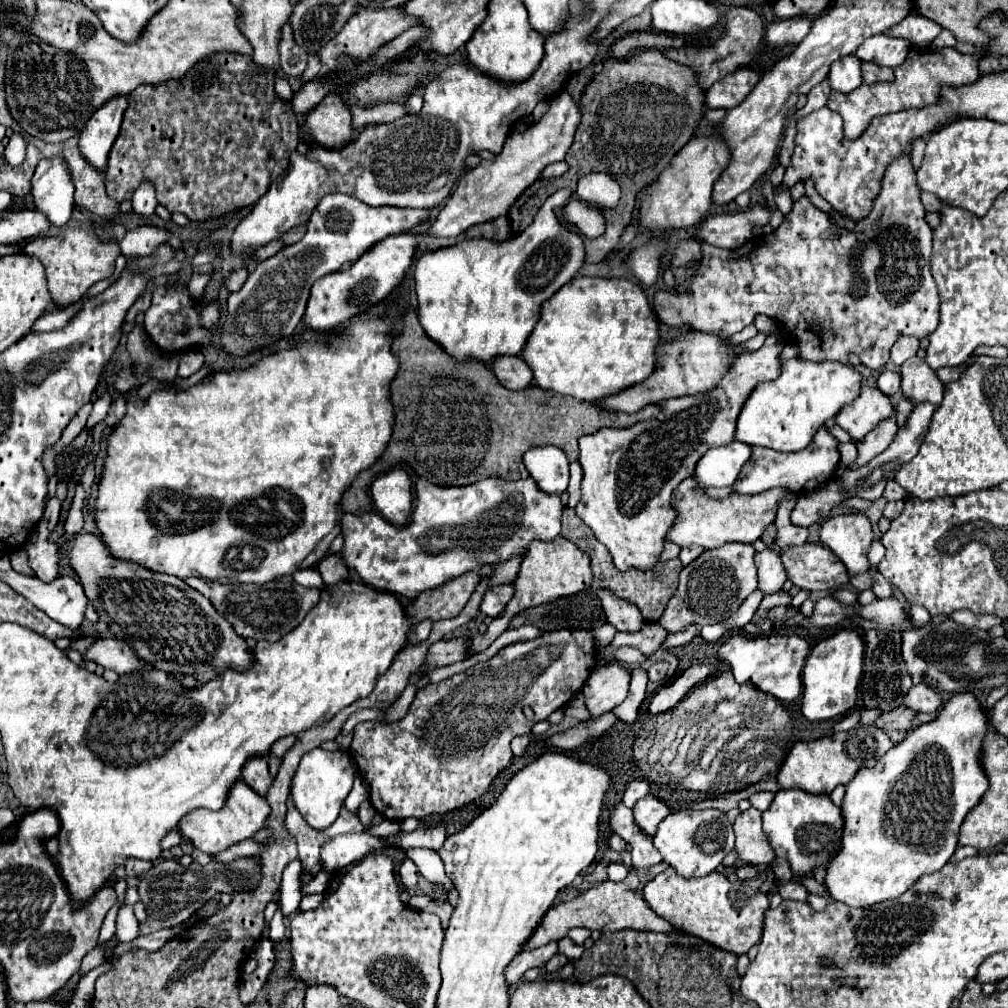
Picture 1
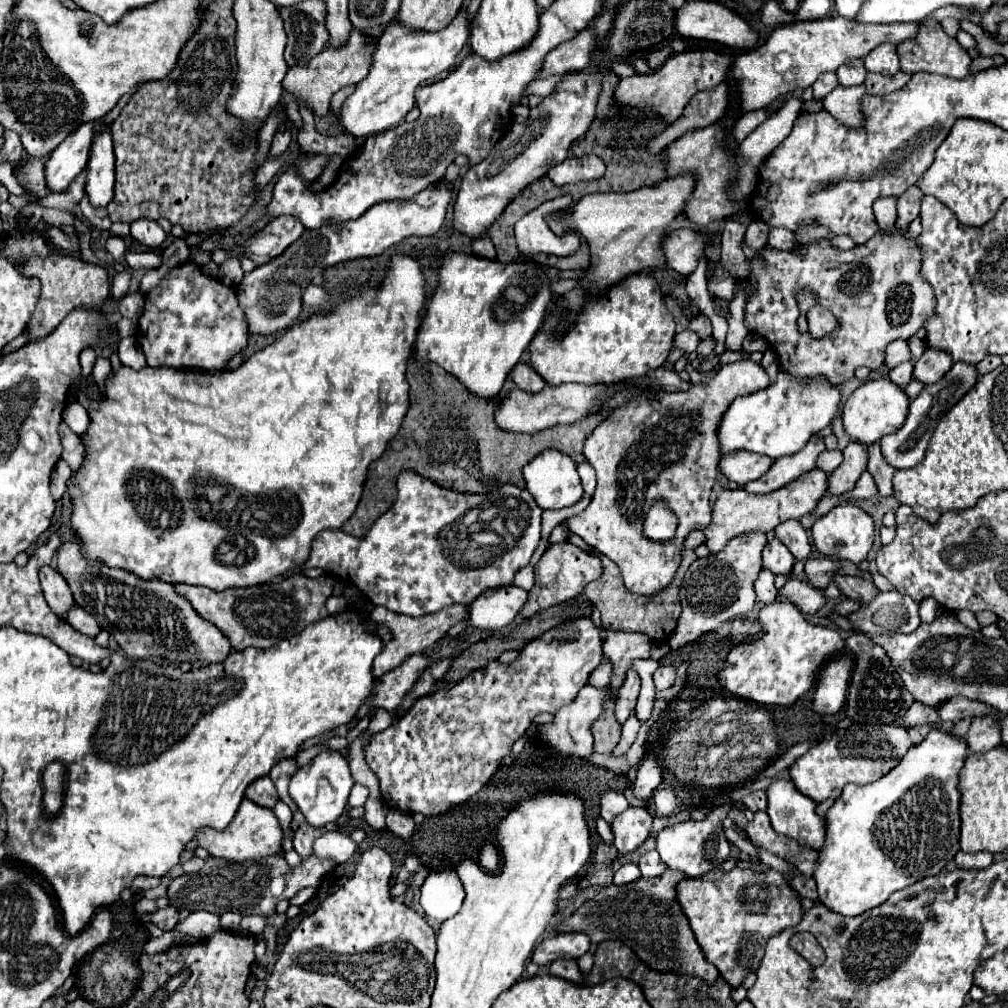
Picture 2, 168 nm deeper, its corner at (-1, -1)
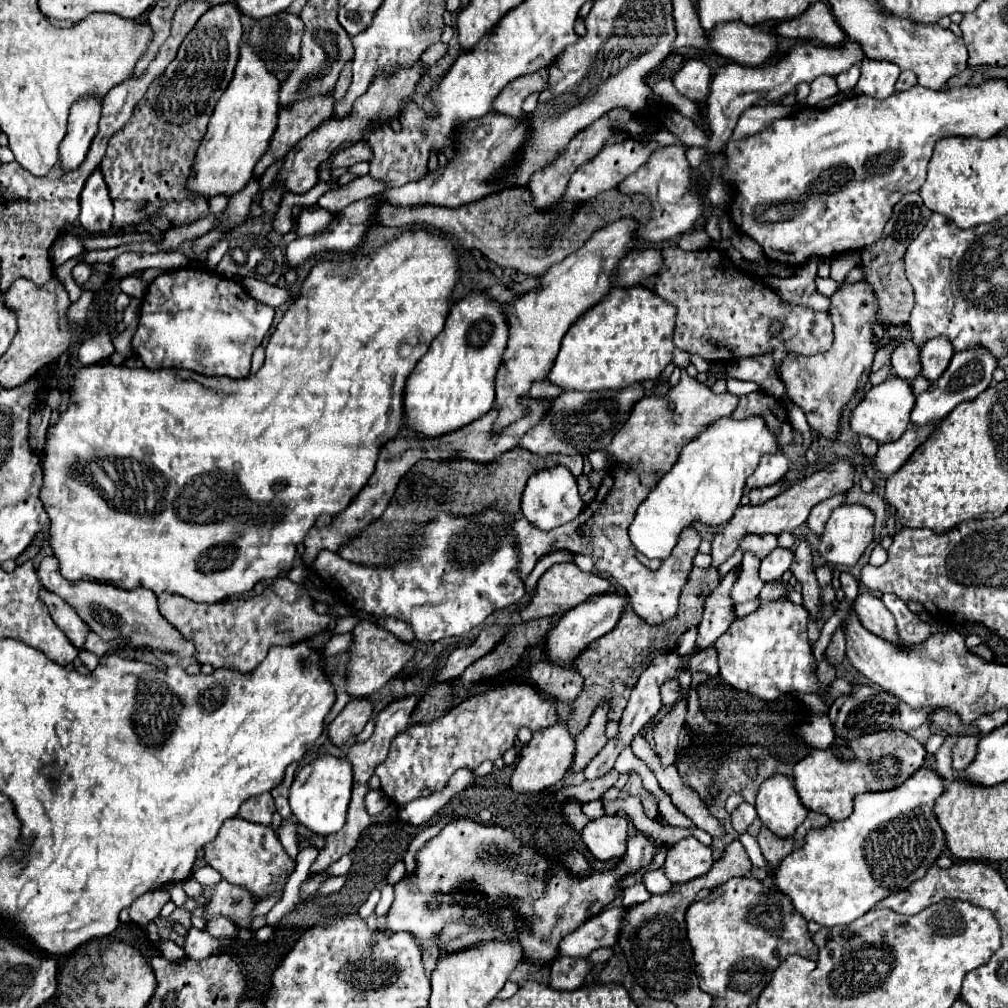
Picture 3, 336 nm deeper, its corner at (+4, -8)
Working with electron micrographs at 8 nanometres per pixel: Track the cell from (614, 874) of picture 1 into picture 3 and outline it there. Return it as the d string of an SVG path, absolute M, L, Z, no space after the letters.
M635 883L631 887L625 887L621 891L621 903L623 907L629 907L629 905L635 905L635 903L643 903L649 899L649 893L645 891L643 883Z

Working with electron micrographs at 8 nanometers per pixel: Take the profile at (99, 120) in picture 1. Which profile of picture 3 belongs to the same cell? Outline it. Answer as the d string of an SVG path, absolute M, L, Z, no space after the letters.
M95 169L93 175L89 175L89 179L85 181L85 187L81 191L79 223L83 225L85 231L101 235L111 229L111 219L113 219L113 201L109 197L103 173Z

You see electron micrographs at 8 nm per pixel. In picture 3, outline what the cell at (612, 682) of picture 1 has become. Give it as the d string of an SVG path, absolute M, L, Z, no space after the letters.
M557 721L549 729L533 731L531 741L521 745L521 753L519 753L515 771L511 775L511 787L519 793L541 791L541 789L553 787L571 769L573 759L575 759L575 741L573 741L573 735L569 733L567 721Z

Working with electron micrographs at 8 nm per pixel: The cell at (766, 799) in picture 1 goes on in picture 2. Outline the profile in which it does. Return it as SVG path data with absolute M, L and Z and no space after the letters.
M750 792L746 798L744 798L744 806L752 812L758 812L758 810L766 810L766 794L764 792Z

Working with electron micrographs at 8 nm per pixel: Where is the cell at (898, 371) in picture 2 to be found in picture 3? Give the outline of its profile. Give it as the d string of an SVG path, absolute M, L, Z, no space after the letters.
M901 329L901 337L905 339L903 345L895 347L893 357L891 357L891 365L893 365L893 375L905 379L905 381L913 381L919 371L921 371L921 363L919 363L919 347L913 345L911 335L907 329Z

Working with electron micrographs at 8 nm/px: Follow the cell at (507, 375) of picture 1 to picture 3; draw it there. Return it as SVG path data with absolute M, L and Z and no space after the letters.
M535 381L529 389L529 397L535 397L535 399L553 399L561 393L561 389L549 381Z

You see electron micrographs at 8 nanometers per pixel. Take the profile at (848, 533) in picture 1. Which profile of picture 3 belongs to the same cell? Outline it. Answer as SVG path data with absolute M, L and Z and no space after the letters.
M839 505L825 523L825 533L819 537L819 557L829 565L855 565L873 539L873 513L863 505Z

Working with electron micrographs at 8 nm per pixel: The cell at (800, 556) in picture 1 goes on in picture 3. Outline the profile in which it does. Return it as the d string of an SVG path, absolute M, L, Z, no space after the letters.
M859 593L853 601L853 611L865 629L869 629L871 633L875 633L875 635L879 635L879 637L883 637L895 645L903 645L897 639L893 615L885 609L881 599L877 599L871 593Z

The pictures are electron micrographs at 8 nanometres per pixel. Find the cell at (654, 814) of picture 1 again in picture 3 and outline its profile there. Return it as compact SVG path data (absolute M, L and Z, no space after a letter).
M605 815L599 819L589 821L589 825L581 831L581 837L593 857L605 859L619 859L625 855L625 845L629 839L627 833L629 819L621 815Z

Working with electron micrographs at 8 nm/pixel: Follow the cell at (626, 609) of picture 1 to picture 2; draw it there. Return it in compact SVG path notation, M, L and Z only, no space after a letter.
M604 632L604 658L612 664L612 678L608 688L614 692L624 684L626 672L632 668L634 660L648 660L652 642L642 638L642 634L626 634L626 632Z

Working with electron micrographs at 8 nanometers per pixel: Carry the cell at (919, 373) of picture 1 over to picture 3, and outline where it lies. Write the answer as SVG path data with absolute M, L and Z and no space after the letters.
M945 337L927 341L921 347L921 375L929 381L935 381L947 369L951 357L953 357L953 347Z

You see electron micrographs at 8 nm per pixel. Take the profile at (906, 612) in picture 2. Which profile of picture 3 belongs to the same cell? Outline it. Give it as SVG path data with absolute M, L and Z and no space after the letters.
M885 593L881 597L881 601L885 603L885 607L893 613L895 621L897 621L897 635L905 645L913 645L913 643L921 643L925 641L931 633L935 633L937 629L941 629L941 625L935 623L925 623L919 619L919 615L915 615L897 595L893 593Z

